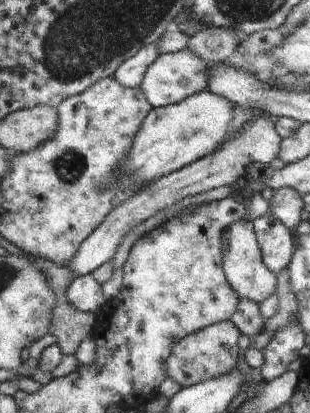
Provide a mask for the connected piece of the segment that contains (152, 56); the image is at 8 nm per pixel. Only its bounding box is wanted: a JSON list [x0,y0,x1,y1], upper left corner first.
[113,44,159,89]

